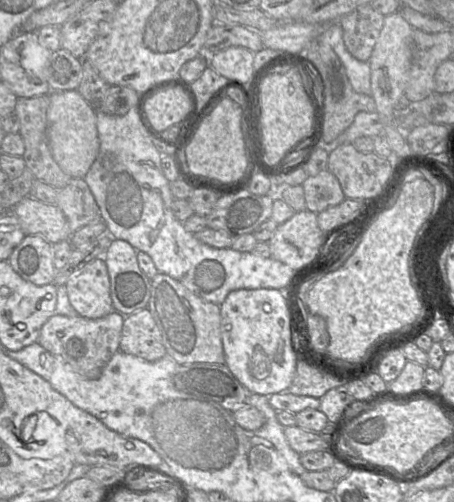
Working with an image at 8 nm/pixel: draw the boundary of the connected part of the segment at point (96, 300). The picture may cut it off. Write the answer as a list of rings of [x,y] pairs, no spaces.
[[[103,257],[88,263],[65,284],[67,295],[77,314],[98,319],[111,313],[110,278]]]

